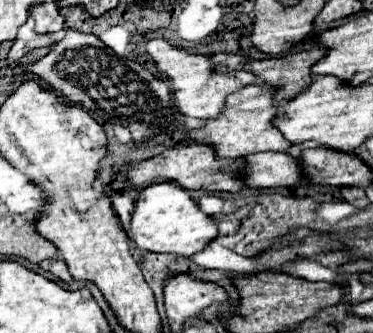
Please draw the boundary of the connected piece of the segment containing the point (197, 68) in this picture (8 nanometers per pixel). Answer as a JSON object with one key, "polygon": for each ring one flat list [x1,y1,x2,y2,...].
{"polygon":[[161,38,151,40,147,44,147,52,155,60,159,72,165,74,165,78,171,78,175,104,181,110,181,114,191,116,191,118,201,118,201,120,217,118,223,112,225,98,229,94,257,82,257,76,251,72,225,72,225,74,221,72,219,74,213,70,215,64,209,54,191,54,189,50,171,46,167,40,161,40]]}

